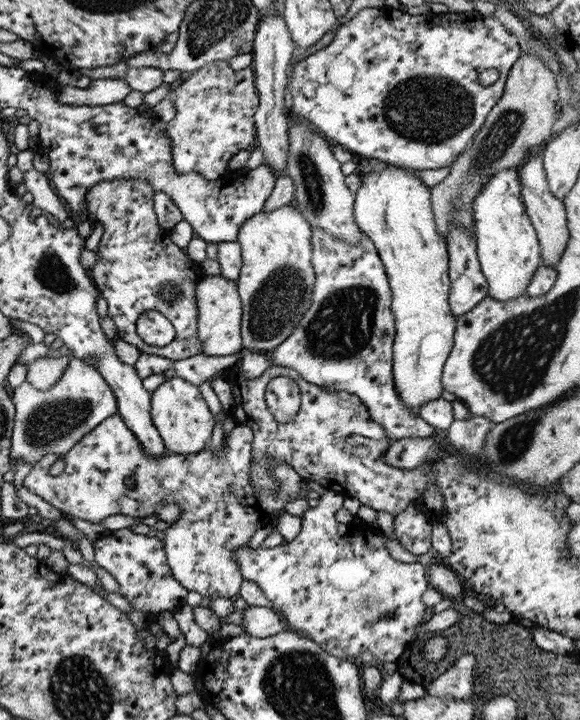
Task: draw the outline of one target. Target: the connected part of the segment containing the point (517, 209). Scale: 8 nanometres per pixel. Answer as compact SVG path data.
M517 169L492 175L475 196L472 212L478 260L488 283L488 295L506 301L522 296L543 261L537 232L522 202Z

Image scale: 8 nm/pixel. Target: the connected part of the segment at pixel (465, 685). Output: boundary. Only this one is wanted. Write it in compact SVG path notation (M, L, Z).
M472 653L463 654L444 674L437 676L428 686L426 693L435 697L449 699L470 699L476 692L474 668L478 662Z

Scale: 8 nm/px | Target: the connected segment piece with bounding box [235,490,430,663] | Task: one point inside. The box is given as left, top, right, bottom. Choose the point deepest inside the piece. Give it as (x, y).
(337, 584)

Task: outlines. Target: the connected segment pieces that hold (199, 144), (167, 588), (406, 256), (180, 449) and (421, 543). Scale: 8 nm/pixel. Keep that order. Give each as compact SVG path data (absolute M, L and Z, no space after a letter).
M216 60L205 64L204 68L184 77L184 80L174 91L176 100L173 104L176 116L164 124L167 129L165 142L170 146L172 167L176 172L199 172L208 180L216 180L226 175L227 164L232 156L241 150L246 150L248 146L252 146L256 142L255 115L259 108L259 96L254 81L252 64L237 71L230 68L225 60Z
M122 528L116 532L106 531L94 543L94 549L95 561L116 579L119 594L136 610L141 610L149 621L156 622L161 612L171 612L174 607L186 604L189 591L176 582L164 552L163 540L152 534L143 536L130 531L130 528Z
M387 164L386 168L378 170L376 172L370 172L362 176L363 183L358 191L355 192L355 201L353 206L353 215L355 221L361 230L366 233L371 239L374 245L376 245L376 252L382 259L385 266L385 271L393 292L393 301L391 309L395 318L396 336L393 344L393 383L396 390L399 392L401 399L415 412L418 413L422 403L429 400L434 400L441 397L443 391L443 384L441 378L443 375L443 366L447 361L448 355L453 347L453 338L456 330L457 319L452 314L449 307L449 292L450 292L450 277L449 277L449 261L447 244L442 235L439 235L434 213L431 205L431 188L424 184L424 182L413 174L408 169L397 167L391 164Z
M180 377L166 379L151 394L151 419L165 442L165 450L178 456L190 456L204 450L211 441L215 424L198 386Z
M413 501L404 512L394 518L393 531L400 538L399 543L412 554L426 554L431 548L432 518L425 515Z

